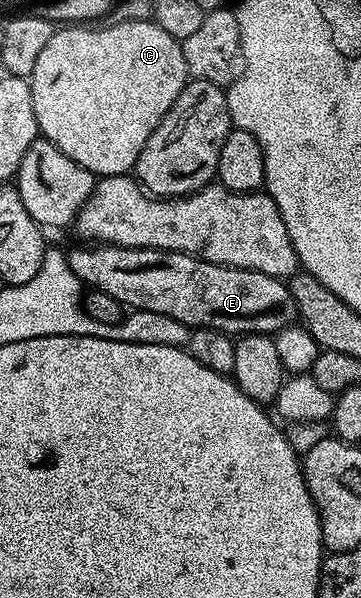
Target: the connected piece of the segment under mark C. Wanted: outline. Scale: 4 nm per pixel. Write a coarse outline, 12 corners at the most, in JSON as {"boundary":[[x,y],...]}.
{"boundary":[[155,21],[65,25],[29,88],[94,176],[136,168],[191,76]]}

